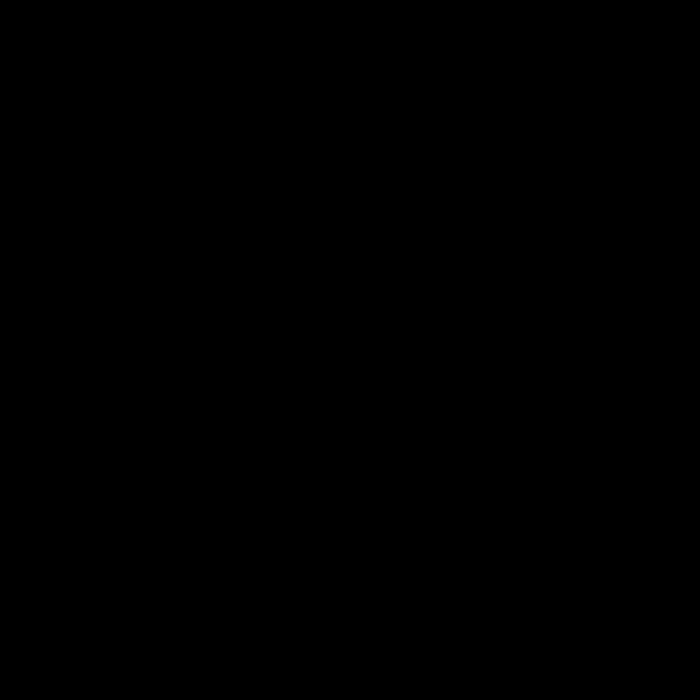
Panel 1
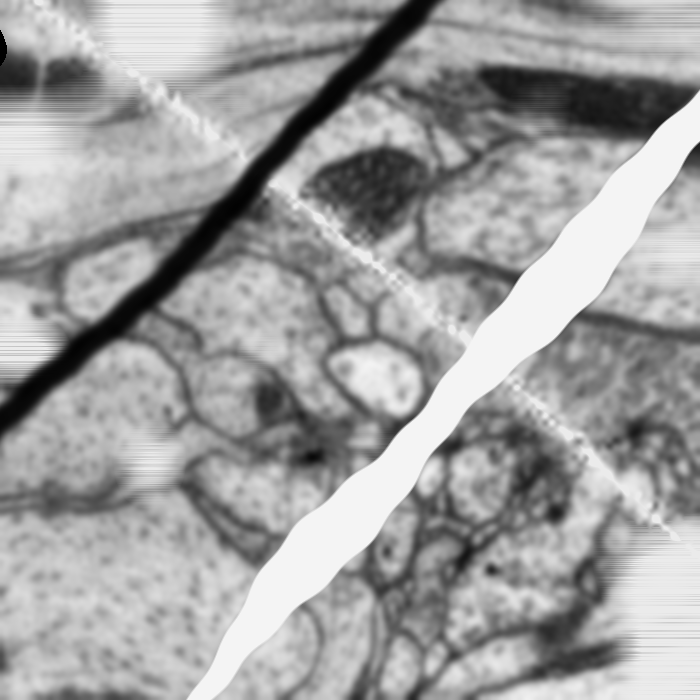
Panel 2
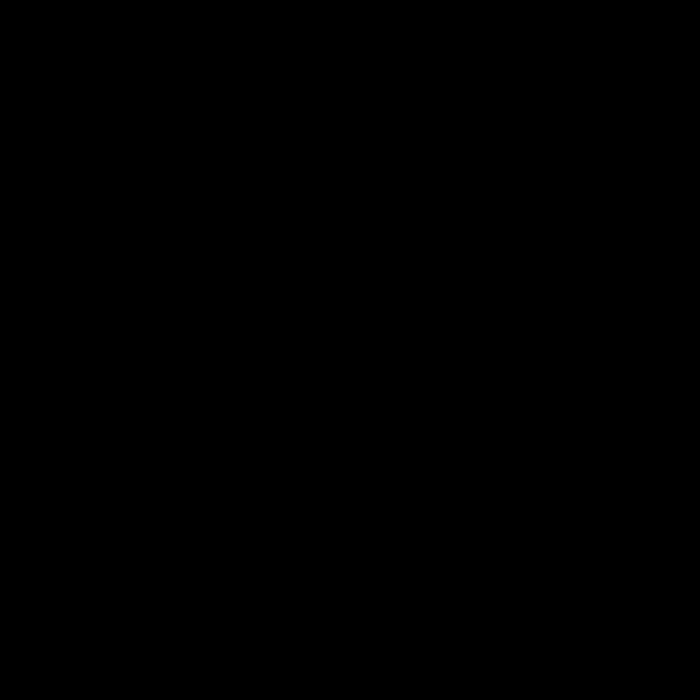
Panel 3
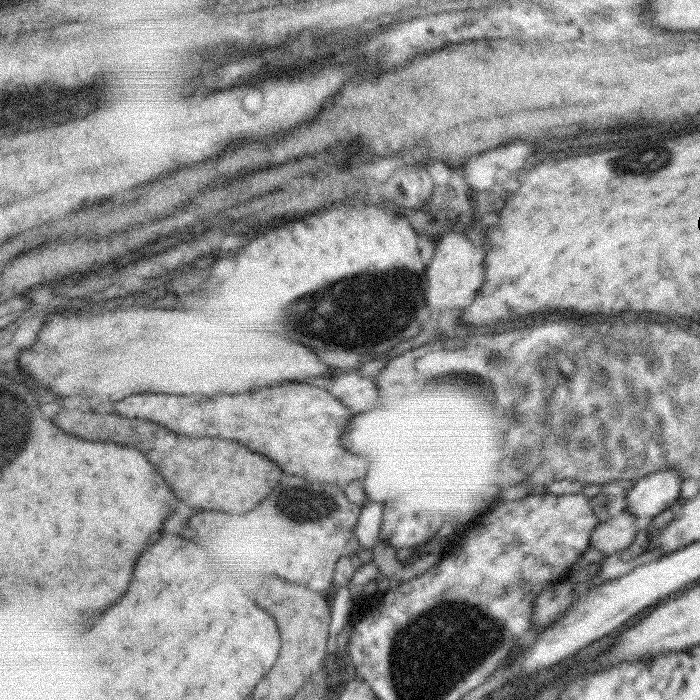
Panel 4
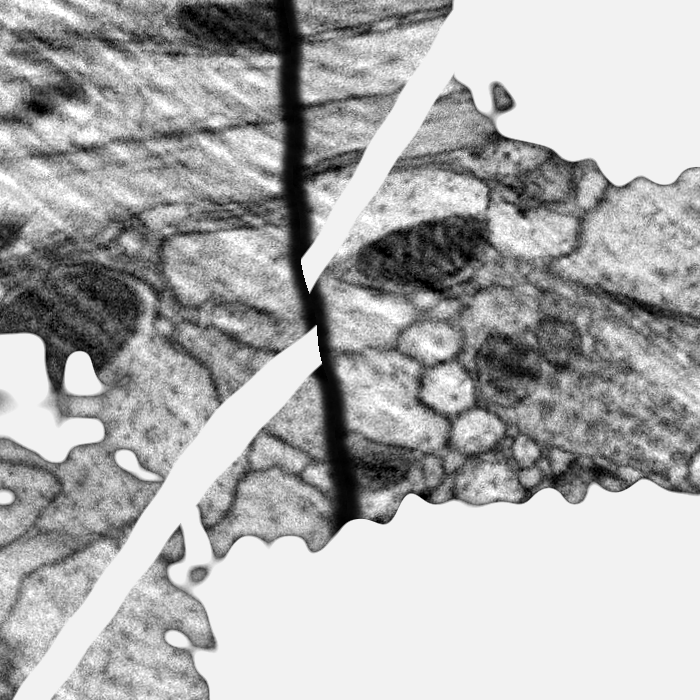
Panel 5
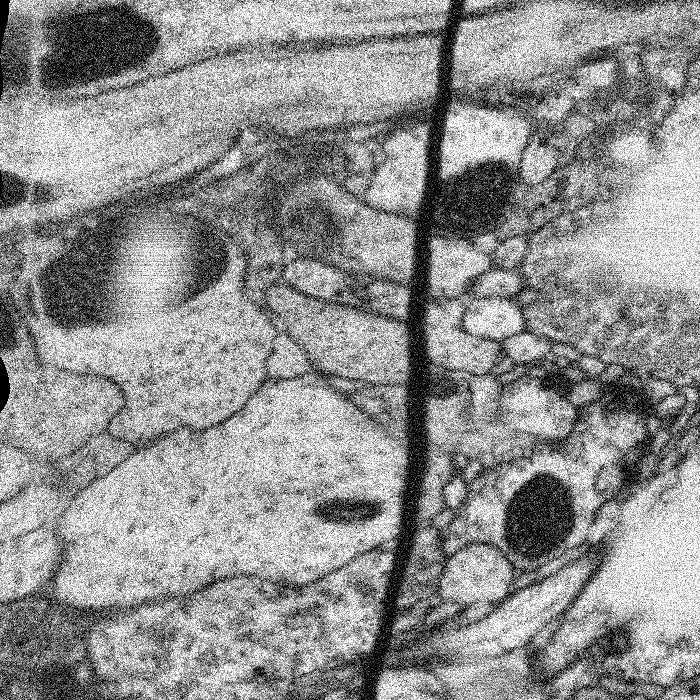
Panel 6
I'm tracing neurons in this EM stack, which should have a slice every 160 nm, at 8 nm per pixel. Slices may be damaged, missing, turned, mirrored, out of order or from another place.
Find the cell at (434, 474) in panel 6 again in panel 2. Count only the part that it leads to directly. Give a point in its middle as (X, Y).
(348, 650)

